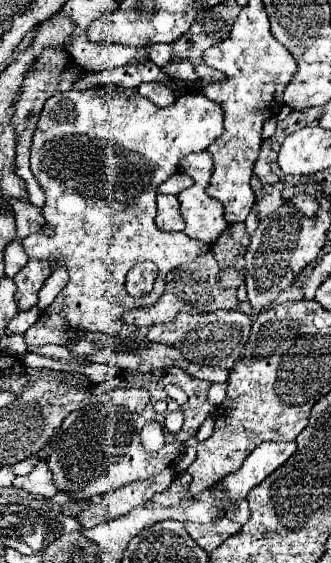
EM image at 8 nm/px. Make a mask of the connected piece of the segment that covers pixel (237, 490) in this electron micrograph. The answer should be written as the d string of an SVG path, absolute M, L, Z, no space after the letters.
M266 442L256 446L242 468L220 480L222 488L230 492L230 500L246 498L248 492L270 476L296 452L296 442Z

